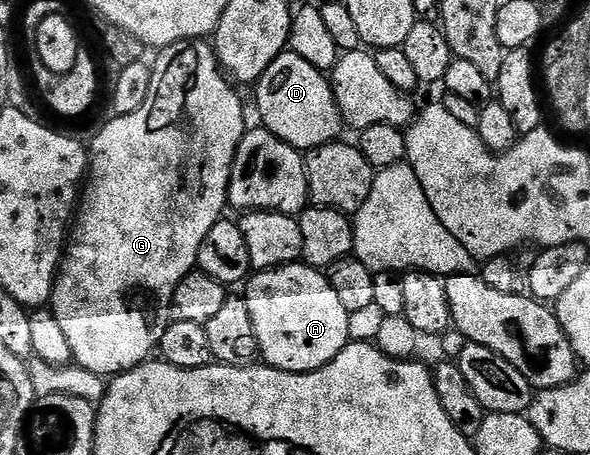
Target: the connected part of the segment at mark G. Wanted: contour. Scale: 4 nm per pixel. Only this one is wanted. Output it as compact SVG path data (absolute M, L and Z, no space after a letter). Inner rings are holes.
M202 39L177 41L166 46L157 56L158 58L152 61L152 91L148 91L144 107L140 107L140 111L132 111L132 115L111 116L110 122L95 135L94 142L89 142L88 176L84 181L84 192L76 205L76 216L68 233L68 244L65 246L64 256L54 279L54 291L48 302L49 308L54 310L56 320L64 330L64 336L72 346L73 364L107 379L126 373L137 365L151 360L160 339L164 339L164 331L172 320L176 287L180 287L180 283L188 274L195 272L200 255L200 243L204 243L204 235L213 233L215 227L223 220L222 212L227 212L226 196L230 182L230 168L236 159L236 147L248 128L242 97L237 93L239 90L223 73L222 66L218 63L218 56L214 54L213 44Z

